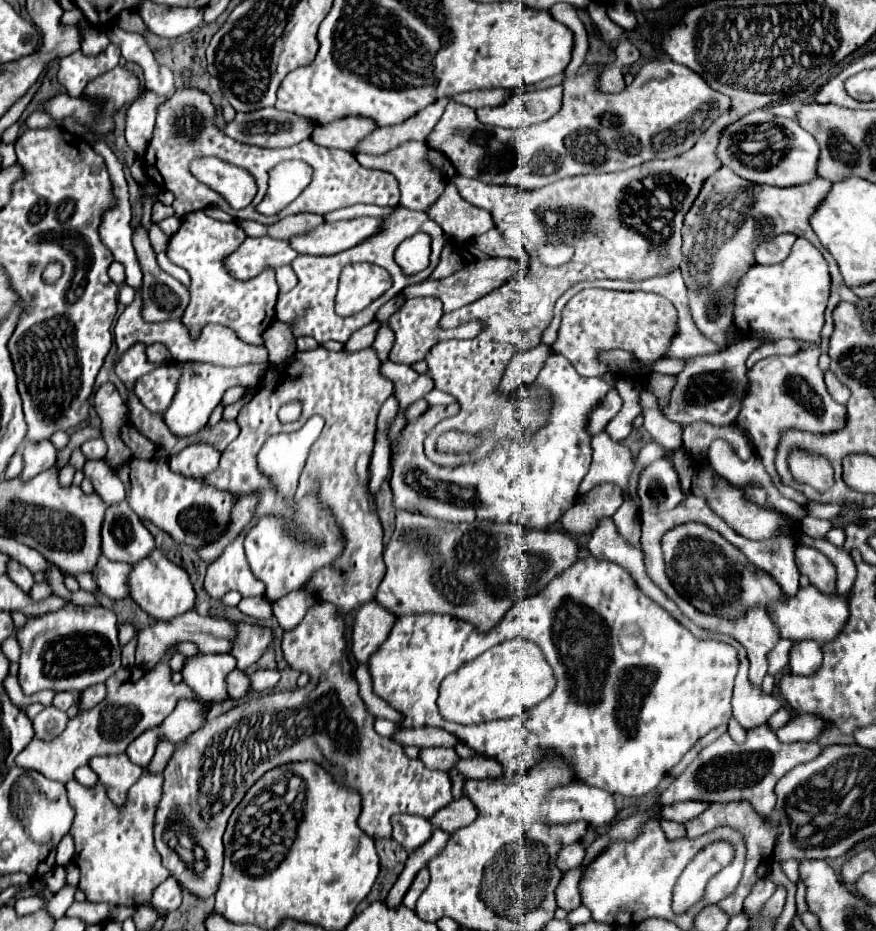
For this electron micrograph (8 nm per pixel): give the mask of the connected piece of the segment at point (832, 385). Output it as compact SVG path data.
M826 370L824 376L826 376L826 388L828 388L828 392L830 392L840 404L846 404L848 398L850 398L850 390L836 378L836 374L834 374L832 370Z

